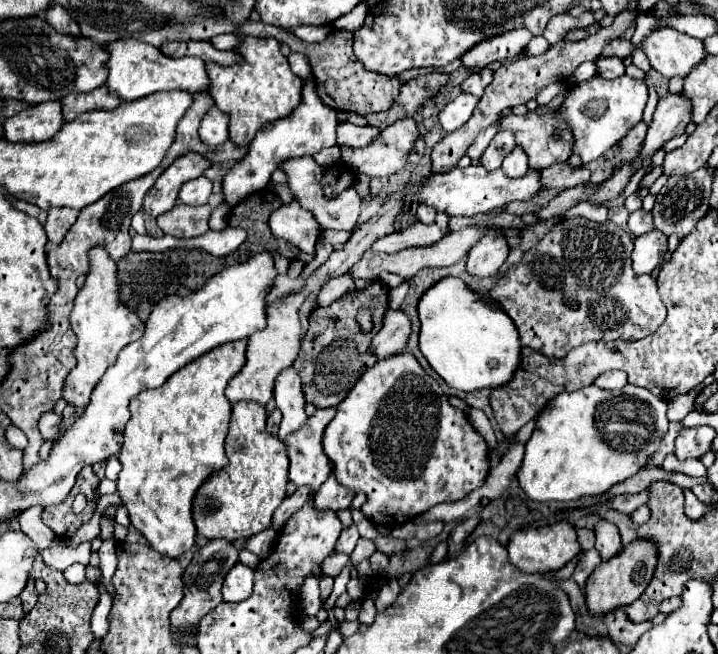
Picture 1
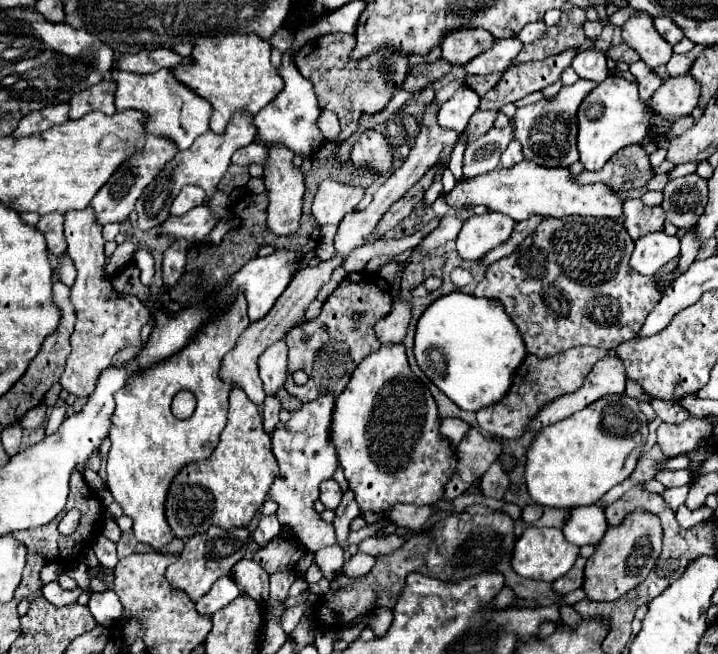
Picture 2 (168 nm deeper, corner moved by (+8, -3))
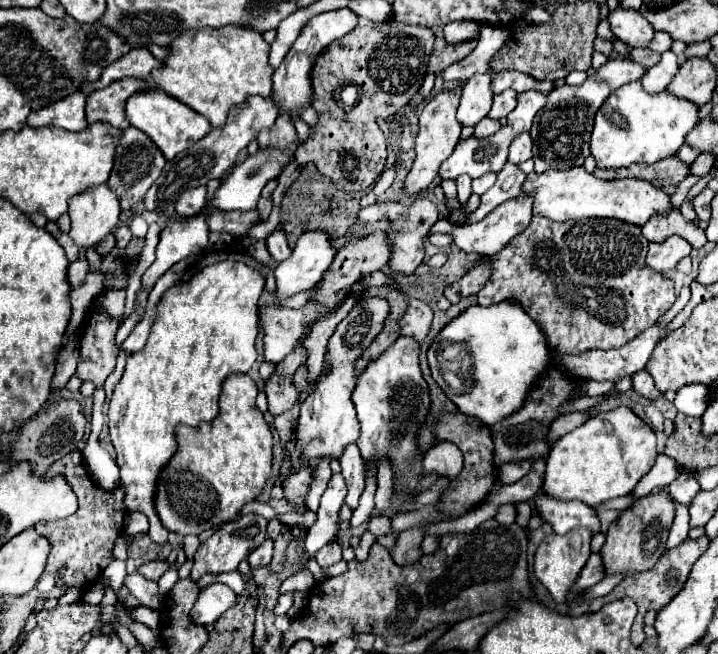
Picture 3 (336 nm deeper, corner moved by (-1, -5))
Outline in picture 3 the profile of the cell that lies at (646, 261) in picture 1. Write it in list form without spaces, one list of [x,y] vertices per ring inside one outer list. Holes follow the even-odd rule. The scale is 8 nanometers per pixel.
[[[672,236],[662,244],[654,244],[654,242],[650,244],[646,262],[648,262],[648,266],[652,266],[658,272],[668,272],[668,270],[674,270],[676,264],[690,252],[692,252],[692,246],[688,246],[688,242],[684,242],[684,238]]]

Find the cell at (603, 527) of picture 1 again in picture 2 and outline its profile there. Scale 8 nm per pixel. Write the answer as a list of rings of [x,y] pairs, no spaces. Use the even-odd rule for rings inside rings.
[[[591,504],[587,508],[573,508],[567,524],[563,526],[565,538],[575,546],[597,546],[605,532],[607,532],[607,520],[603,514],[603,508],[597,504]]]

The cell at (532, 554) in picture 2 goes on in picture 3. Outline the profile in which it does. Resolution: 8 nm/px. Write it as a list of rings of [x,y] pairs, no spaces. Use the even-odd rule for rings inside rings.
[[[574,528],[572,532],[568,532],[564,536],[550,534],[538,546],[536,556],[534,556],[534,564],[532,564],[532,572],[548,588],[554,602],[562,604],[566,600],[568,592],[572,590],[574,582],[578,580],[578,574],[580,574],[580,570],[584,568],[584,564],[590,556],[590,540],[592,540],[592,532],[588,528]]]

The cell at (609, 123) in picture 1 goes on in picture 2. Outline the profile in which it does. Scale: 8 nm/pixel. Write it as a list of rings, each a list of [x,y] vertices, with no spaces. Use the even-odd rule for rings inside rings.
[[[609,74],[601,84],[597,84],[581,102],[577,110],[577,148],[581,154],[581,164],[585,170],[599,170],[605,162],[627,144],[641,144],[648,135],[665,138],[671,124],[658,116],[651,116],[651,110],[639,102],[639,90],[635,82],[621,76]]]

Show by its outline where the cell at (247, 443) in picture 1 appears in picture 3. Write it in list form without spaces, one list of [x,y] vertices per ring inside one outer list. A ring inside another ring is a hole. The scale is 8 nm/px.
[[[240,372],[230,374],[228,380],[224,380],[222,384],[222,394],[218,398],[220,400],[218,416],[208,424],[200,424],[198,428],[188,426],[176,428],[178,450],[172,456],[172,460],[162,468],[154,494],[156,514],[164,524],[164,528],[168,528],[170,532],[178,532],[182,536],[200,534],[208,528],[216,528],[224,522],[230,522],[236,518],[238,510],[244,504],[252,502],[262,492],[272,472],[272,432],[264,422],[262,412],[254,404],[256,396],[258,388],[248,374]]]

